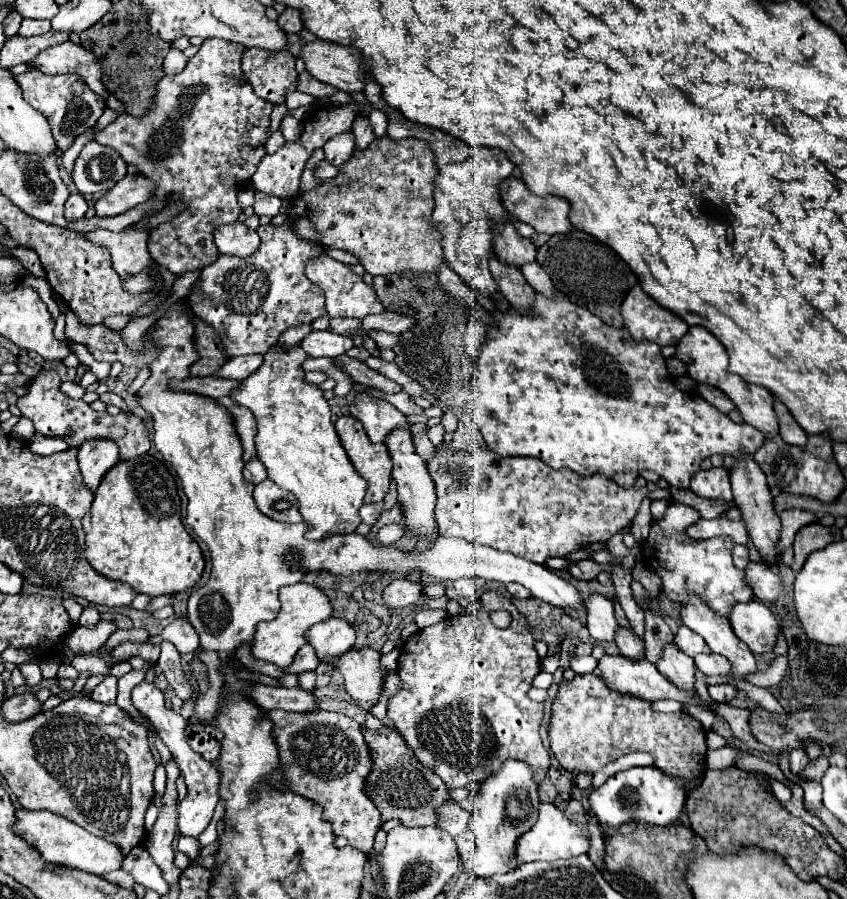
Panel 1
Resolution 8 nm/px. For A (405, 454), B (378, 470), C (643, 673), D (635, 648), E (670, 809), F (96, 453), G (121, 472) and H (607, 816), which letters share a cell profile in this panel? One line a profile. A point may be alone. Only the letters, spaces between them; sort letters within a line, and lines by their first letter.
A
B
C
D
E H
F
G

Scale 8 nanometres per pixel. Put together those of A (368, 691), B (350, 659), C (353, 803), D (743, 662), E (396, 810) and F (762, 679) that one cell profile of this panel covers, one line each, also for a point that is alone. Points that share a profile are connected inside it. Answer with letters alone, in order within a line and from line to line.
A B
C
D
E
F

